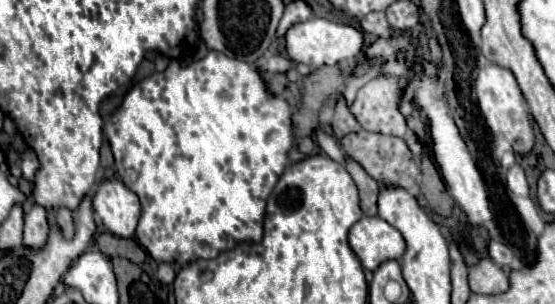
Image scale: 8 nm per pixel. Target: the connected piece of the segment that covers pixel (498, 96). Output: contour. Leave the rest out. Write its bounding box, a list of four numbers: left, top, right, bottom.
[476,63,534,153]

